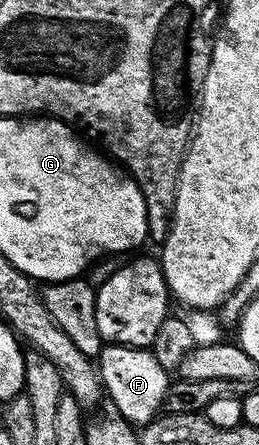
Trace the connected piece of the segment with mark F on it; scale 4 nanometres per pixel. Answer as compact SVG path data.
M105 344L99 355L99 371L101 387L108 403L116 408L128 424L148 426L162 415L171 372L159 364L153 351L122 344Z

